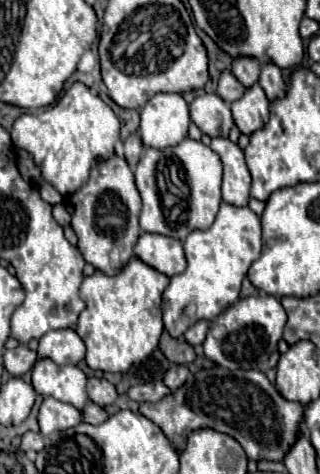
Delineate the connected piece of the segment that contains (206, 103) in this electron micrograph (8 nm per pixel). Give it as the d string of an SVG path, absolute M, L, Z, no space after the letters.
M205 93L191 101L189 105L191 121L209 137L227 137L233 119L229 103L225 103L217 93Z

